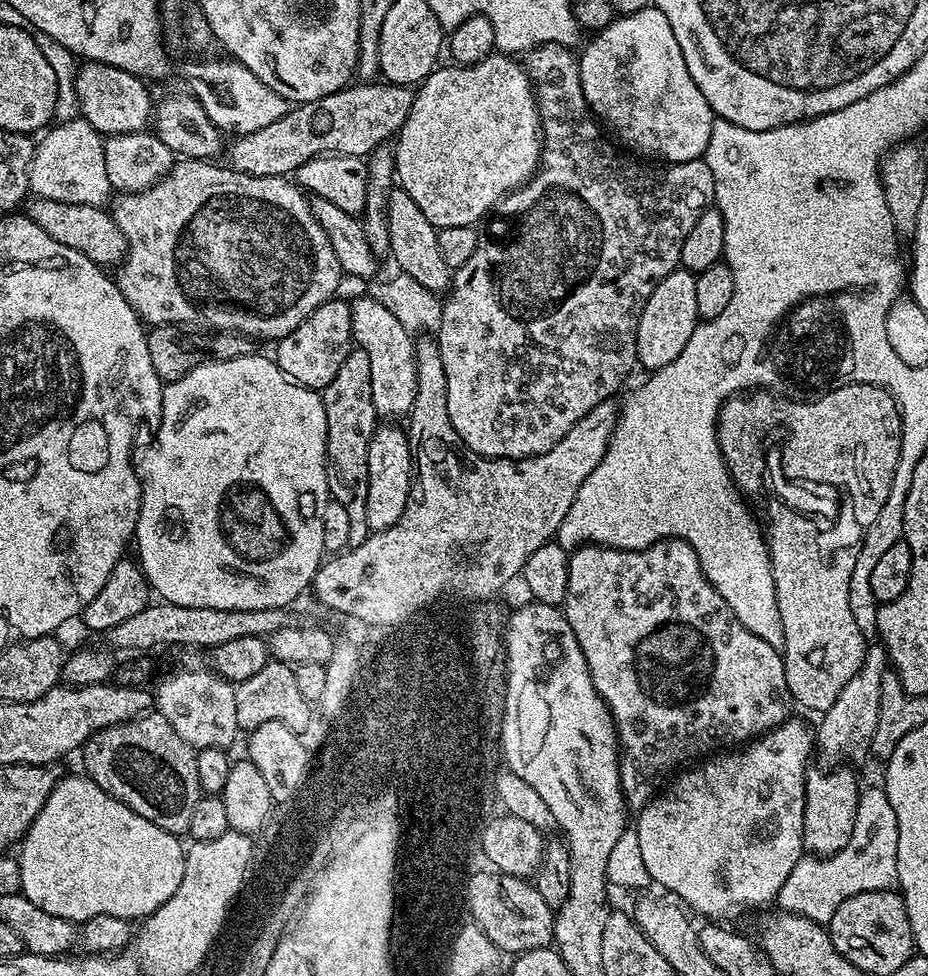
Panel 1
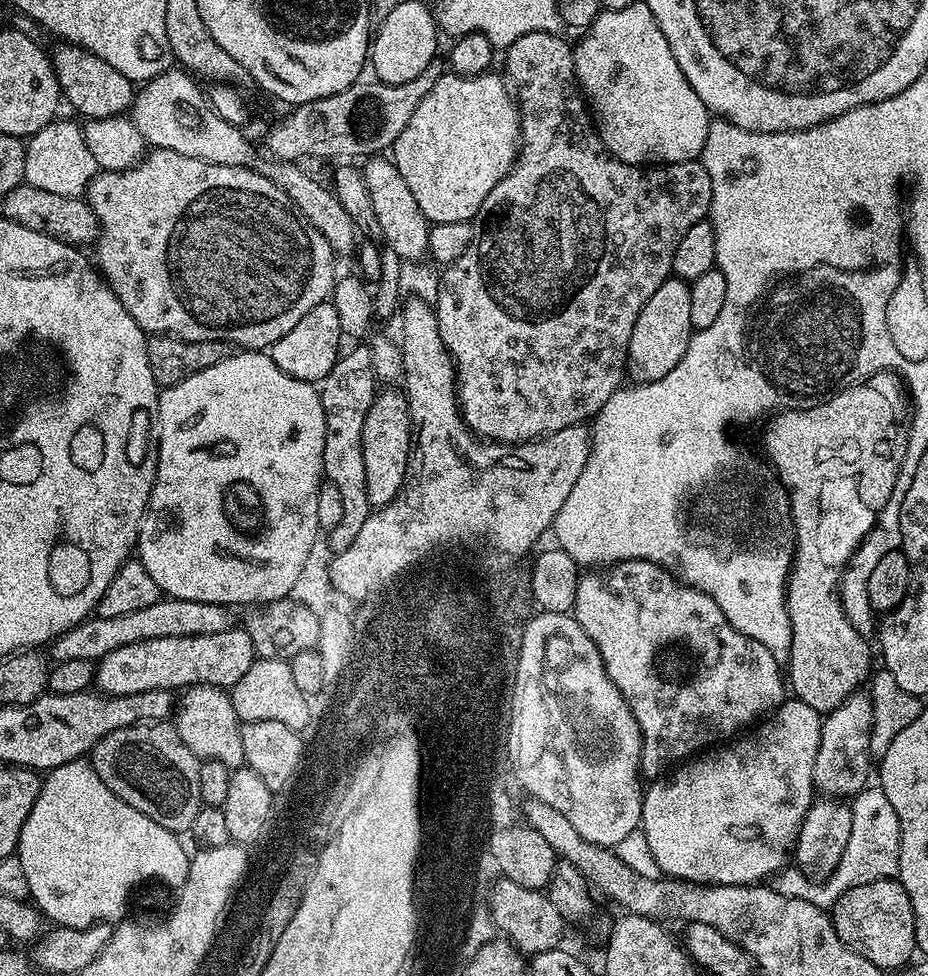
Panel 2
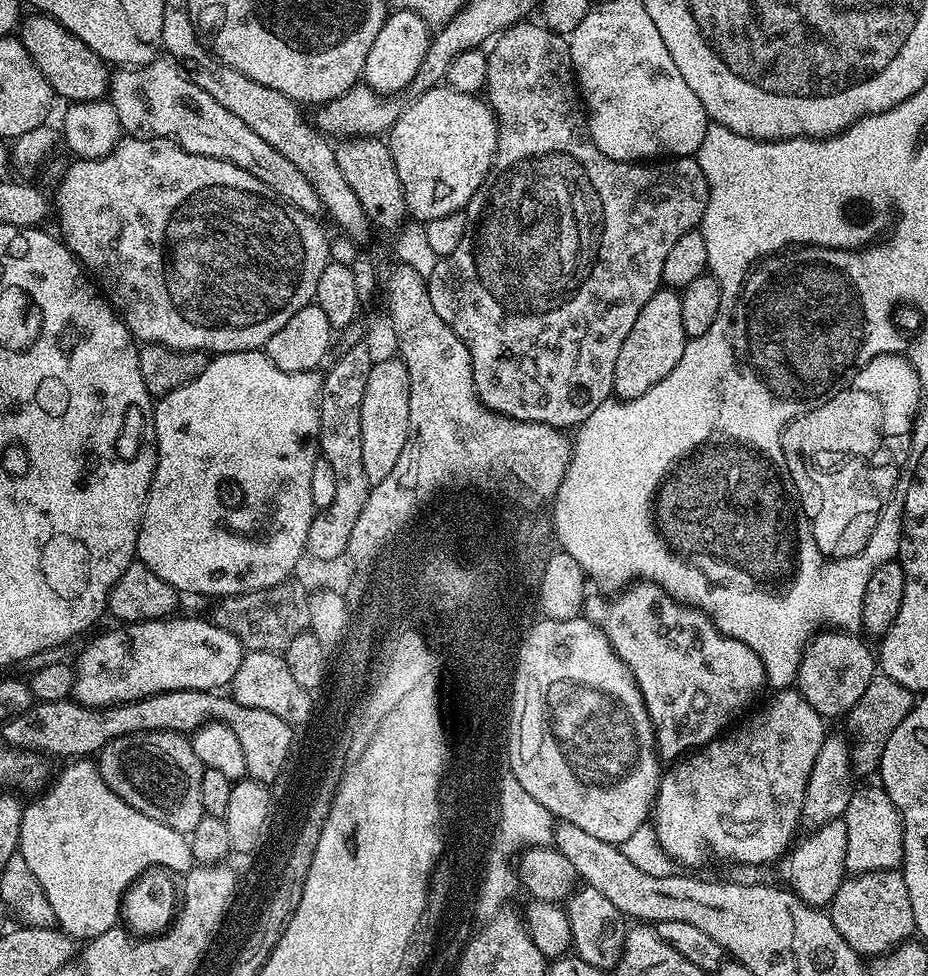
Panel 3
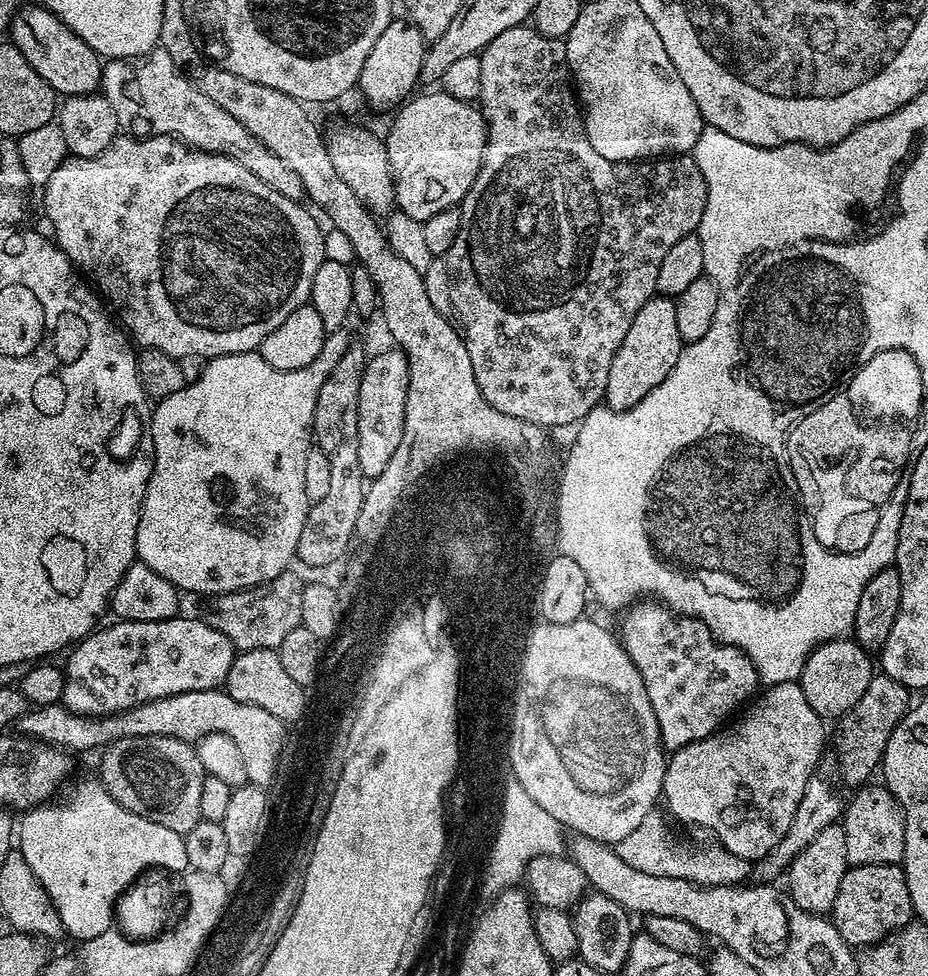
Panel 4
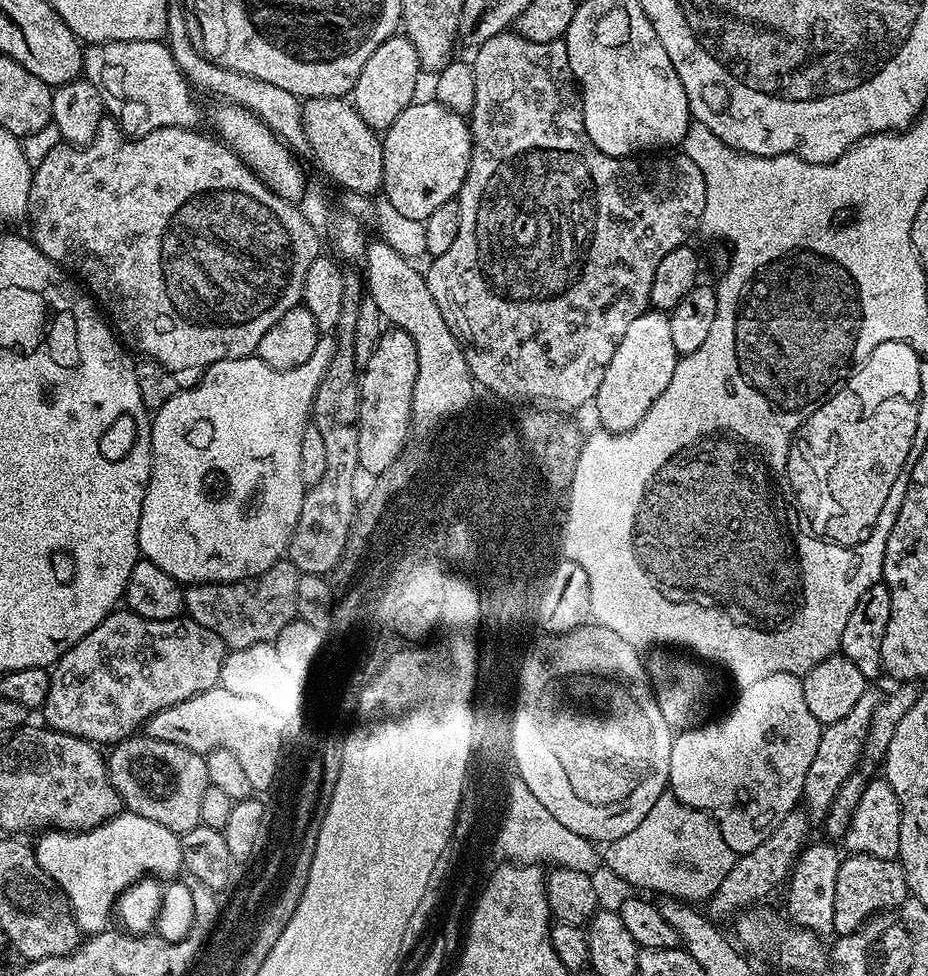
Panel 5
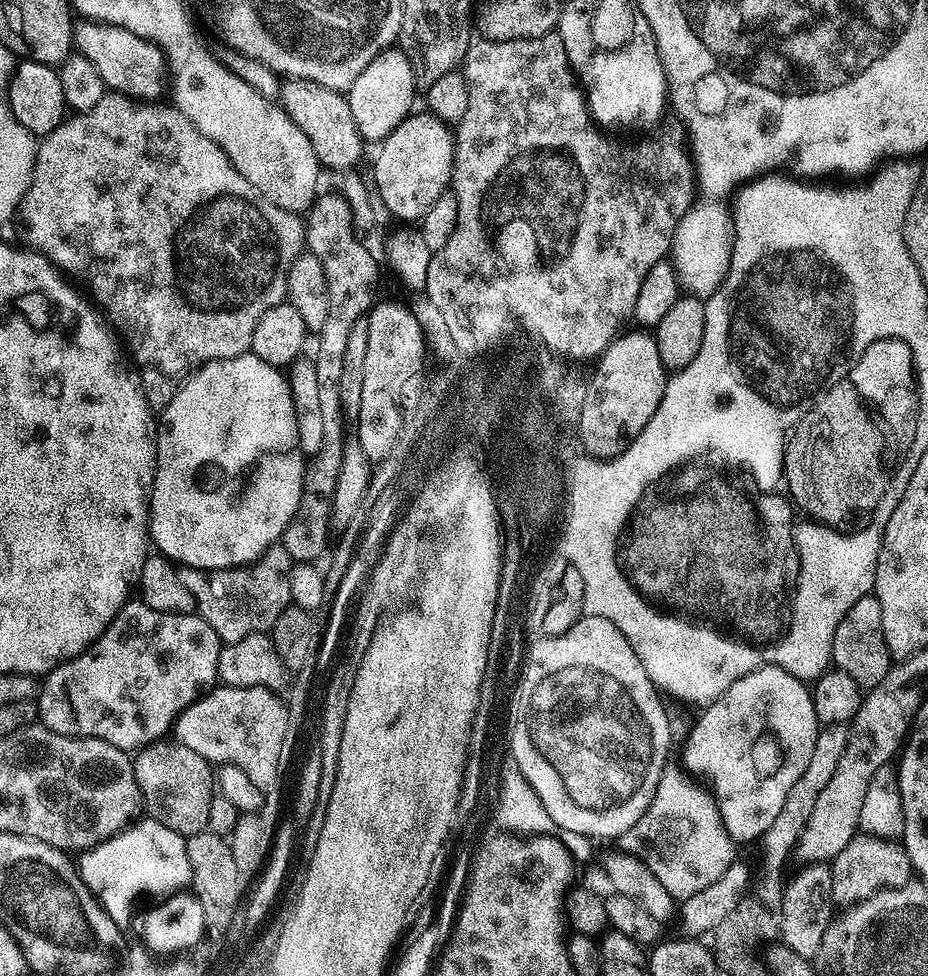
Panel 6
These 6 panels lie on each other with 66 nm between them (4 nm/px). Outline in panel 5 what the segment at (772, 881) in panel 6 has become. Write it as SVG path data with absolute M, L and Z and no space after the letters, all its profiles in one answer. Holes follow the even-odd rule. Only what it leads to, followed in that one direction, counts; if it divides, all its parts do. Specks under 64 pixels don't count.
M870 686L862 694L862 698L858 698L854 710L850 710L846 718L841 718L839 722L833 724L823 725L818 738L818 754L814 754L814 762L810 762L810 774L806 774L802 797L803 803L805 805L808 803L807 807L813 813L814 811L820 812L819 814L827 813L842 782L846 782L846 778L850 778L852 773L857 771L859 764L856 763L861 763L864 755L864 743L866 734L870 730L870 718L874 718L874 710L878 710L881 699L882 692L879 692L876 686Z

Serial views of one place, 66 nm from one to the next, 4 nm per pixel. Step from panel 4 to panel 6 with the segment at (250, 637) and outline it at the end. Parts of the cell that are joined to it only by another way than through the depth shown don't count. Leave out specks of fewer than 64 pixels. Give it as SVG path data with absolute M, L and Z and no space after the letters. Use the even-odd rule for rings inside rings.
M283 543L272 544L259 560L242 568L223 568L203 572L200 568L179 569L182 586L190 590L196 612L218 634L221 645L242 642L250 634L271 633L278 614L292 604L290 574L294 561L286 554Z

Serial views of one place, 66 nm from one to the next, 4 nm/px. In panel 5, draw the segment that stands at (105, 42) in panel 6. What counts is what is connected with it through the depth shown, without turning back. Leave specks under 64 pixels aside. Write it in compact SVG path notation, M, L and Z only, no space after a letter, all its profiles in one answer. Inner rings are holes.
M112 38L109 44L96 44L97 42L92 42L84 48L84 71L83 75L87 79L91 80L93 84L98 85L109 97L112 96L116 100L120 100L116 104L116 108L120 111L120 116L118 115L118 123L120 129L124 131L125 136L138 137L150 134L154 130L159 128L196 128L199 125L200 120L200 108L196 105L196 100L192 97L193 89L190 87L187 78L182 74L182 70L178 66L178 62L174 62L174 54L168 48L167 43L161 42L159 40L121 40L119 38Z

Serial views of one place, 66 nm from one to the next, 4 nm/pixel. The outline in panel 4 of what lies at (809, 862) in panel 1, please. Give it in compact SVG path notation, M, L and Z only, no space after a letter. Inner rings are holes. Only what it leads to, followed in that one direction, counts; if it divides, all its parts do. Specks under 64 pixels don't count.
M880 782L857 787L855 791L856 797L847 801L842 813L849 865L900 864L906 850L906 826L900 803L893 798L892 791Z

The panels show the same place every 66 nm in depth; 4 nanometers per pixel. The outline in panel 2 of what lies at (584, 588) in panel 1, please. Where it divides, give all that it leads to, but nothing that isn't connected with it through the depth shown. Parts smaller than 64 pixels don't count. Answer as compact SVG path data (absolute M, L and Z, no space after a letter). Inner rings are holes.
M622 560L603 570L585 571L578 582L574 615L582 626L582 630L586 630L586 634L590 634L590 638L598 646L598 650L602 654L602 662L608 671L608 677L626 698L626 702L638 722L640 737L644 739L640 751L640 771L645 777L663 777L669 769L687 761L693 754L711 749L713 746L735 737L739 733L736 732L739 728L746 727L751 720L759 721L765 714L779 708L786 699L786 680L782 675L782 666L770 654L770 650L766 650L766 646L762 646L762 642L758 642L755 636L744 636L738 630L734 630L734 626L730 626L726 614L722 614L718 602L714 602L714 598L710 598L702 590L685 584L675 571L665 568L663 564L655 564L649 560Z

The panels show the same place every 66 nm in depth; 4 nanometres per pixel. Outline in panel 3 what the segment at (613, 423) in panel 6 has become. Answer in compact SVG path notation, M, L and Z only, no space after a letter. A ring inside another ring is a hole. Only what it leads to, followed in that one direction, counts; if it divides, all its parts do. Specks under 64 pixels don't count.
M661 286L657 292L638 310L638 319L626 334L626 342L622 342L622 351L618 353L618 363L614 366L613 393L621 400L633 400L650 386L658 386L674 366L678 366L678 358L682 358L682 350L690 337L682 330L682 302L680 292L667 286Z

